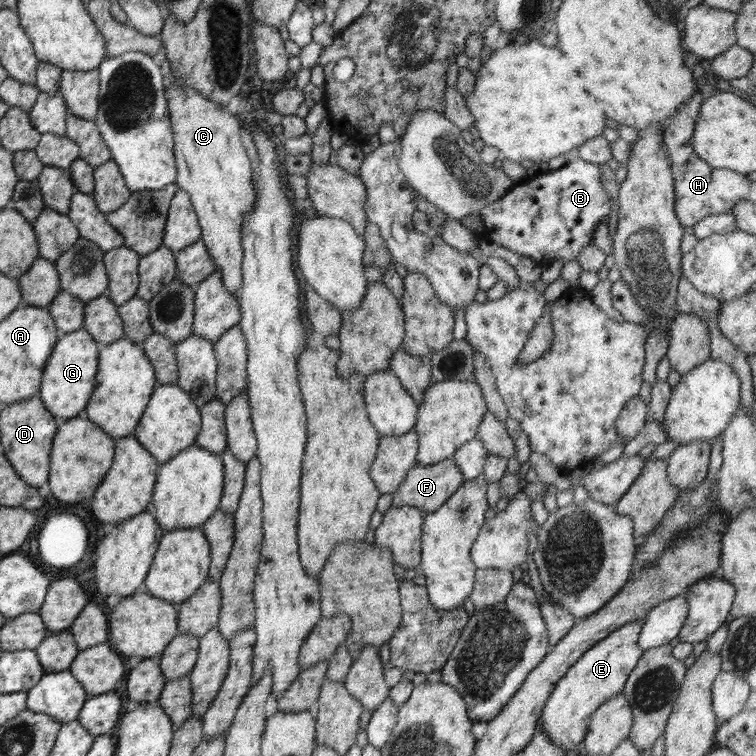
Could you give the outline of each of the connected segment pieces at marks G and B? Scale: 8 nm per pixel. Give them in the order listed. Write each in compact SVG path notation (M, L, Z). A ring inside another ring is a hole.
M84 328L60 335L56 341L44 367L43 380L38 394L42 398L44 407L59 422L66 422L83 415L96 387L100 347L101 345L93 339L91 333Z
M572 156L558 170L539 172L525 182L514 184L502 198L489 202L479 210L483 236L516 254L530 257L541 268L550 266L555 260L564 264L576 261L580 251L592 243L595 226L609 220L612 201L600 183L601 176L599 165Z

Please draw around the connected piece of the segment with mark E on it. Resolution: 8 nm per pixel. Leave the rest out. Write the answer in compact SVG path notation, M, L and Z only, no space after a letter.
M636 621L613 630L593 648L576 661L568 672L556 683L542 709L537 730L543 730L560 750L575 754L578 744L584 740L590 715L609 698L623 692L630 671L642 658L644 651L639 647L641 624Z

